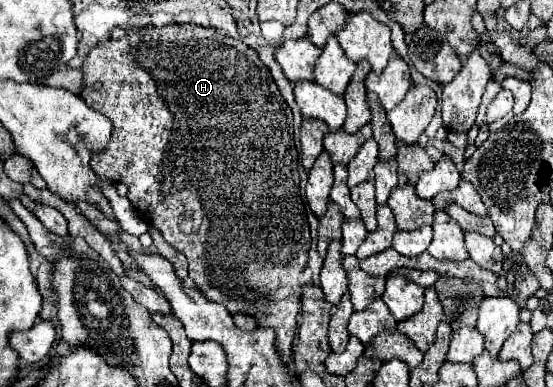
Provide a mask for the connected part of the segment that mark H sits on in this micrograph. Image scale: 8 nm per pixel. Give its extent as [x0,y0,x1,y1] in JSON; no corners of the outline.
[82,24,310,362]

